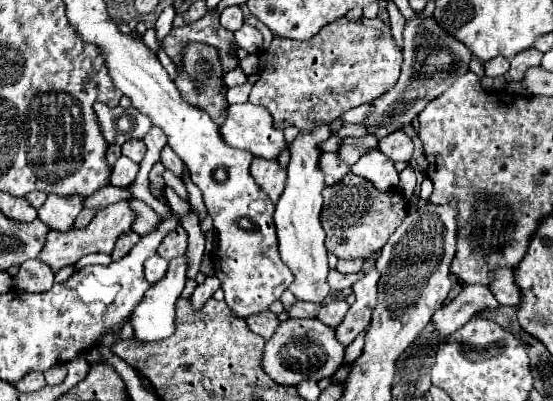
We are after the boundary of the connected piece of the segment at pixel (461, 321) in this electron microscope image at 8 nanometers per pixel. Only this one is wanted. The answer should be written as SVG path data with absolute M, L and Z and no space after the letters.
M467 285L449 305L443 305L439 311L435 311L431 323L435 327L435 333L439 333L439 337L445 339L447 335L463 327L473 313L495 307L499 307L499 301L487 287Z

